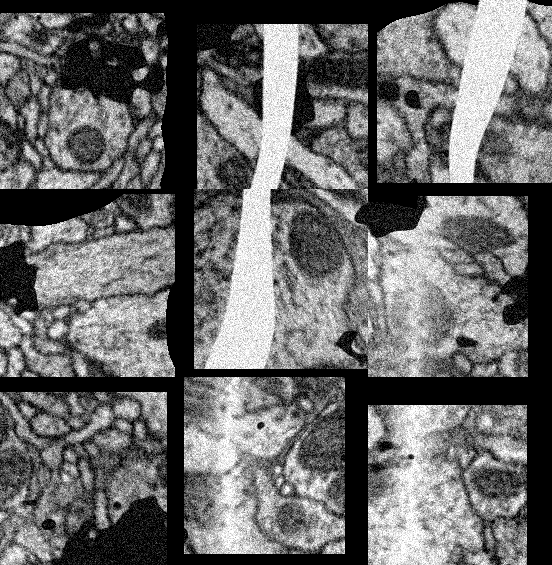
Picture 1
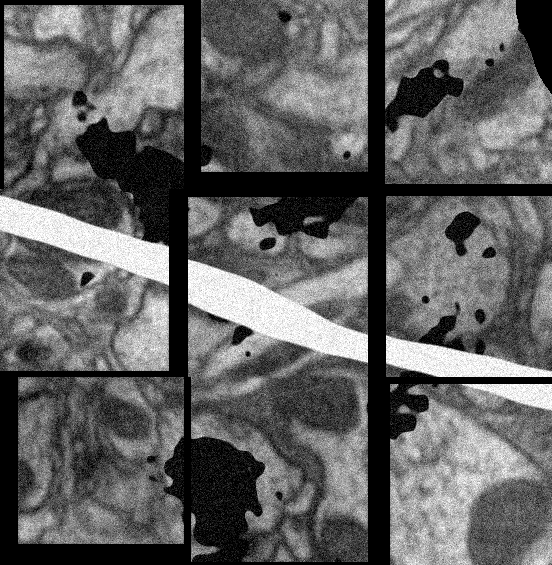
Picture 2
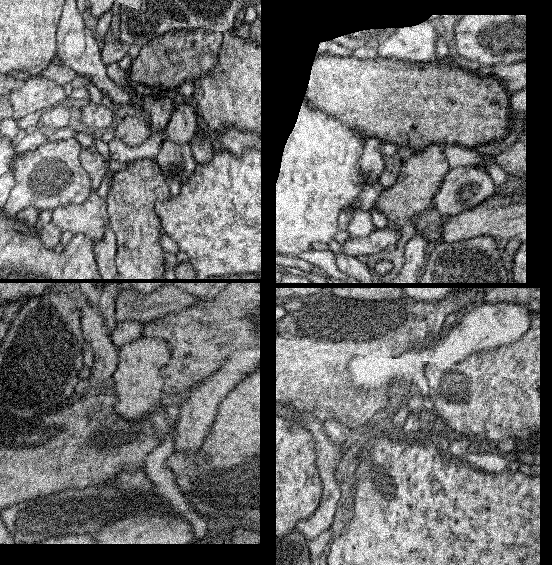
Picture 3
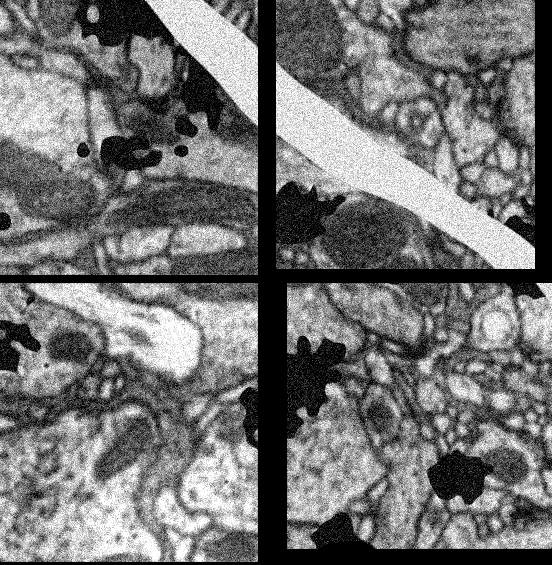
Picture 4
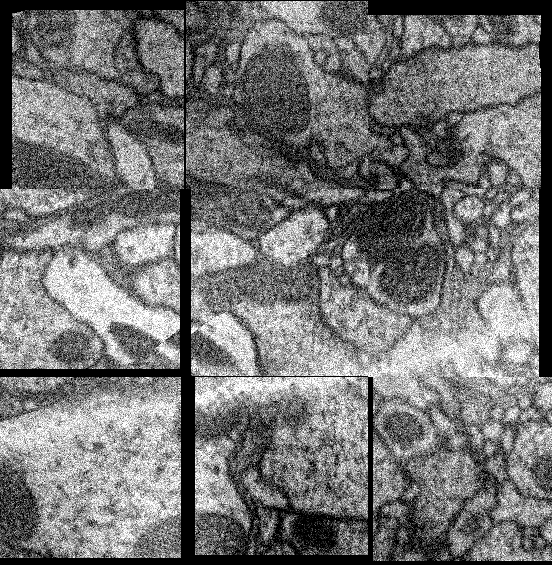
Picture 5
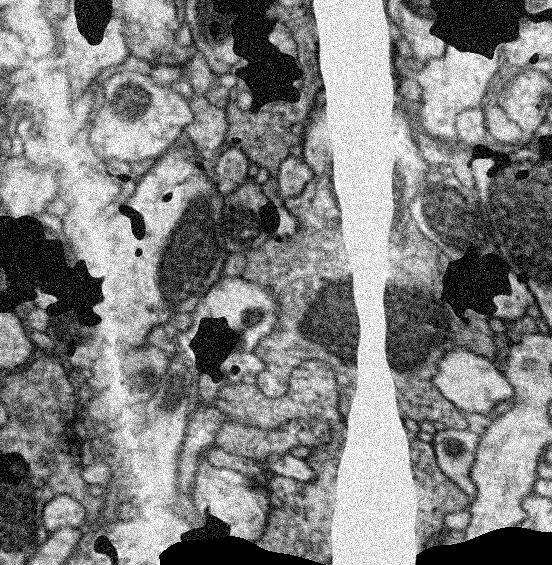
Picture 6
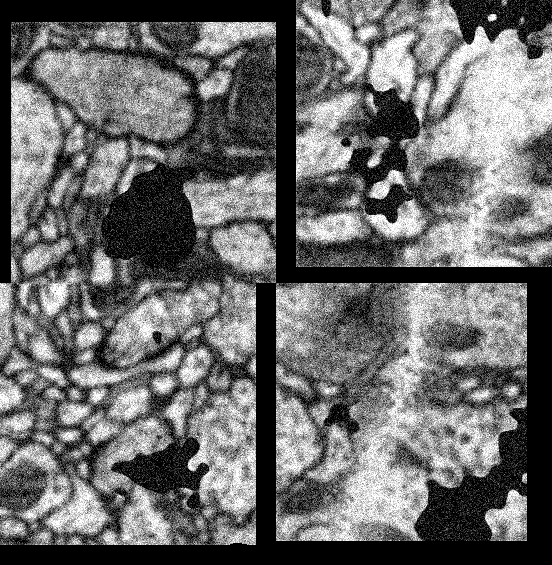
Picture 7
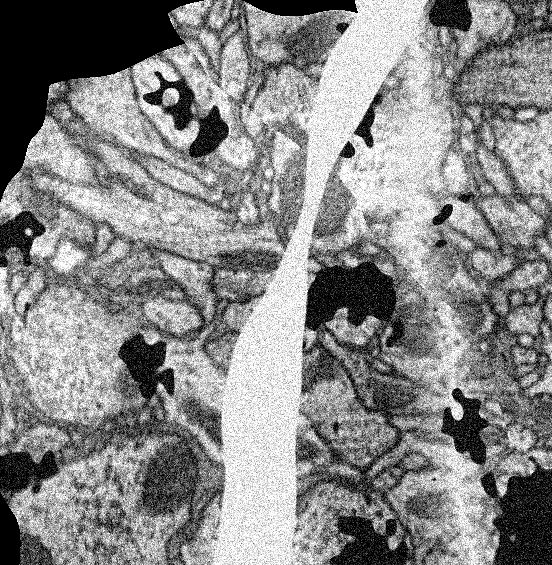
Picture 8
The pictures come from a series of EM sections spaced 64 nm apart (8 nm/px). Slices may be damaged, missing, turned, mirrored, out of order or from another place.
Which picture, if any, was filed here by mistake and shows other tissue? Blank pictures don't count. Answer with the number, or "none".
6

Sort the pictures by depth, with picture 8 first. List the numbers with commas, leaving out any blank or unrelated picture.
8, 2, 1, 5, 4, 3, 7

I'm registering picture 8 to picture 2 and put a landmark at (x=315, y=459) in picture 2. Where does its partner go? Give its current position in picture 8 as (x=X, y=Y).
(x=169, y=539)

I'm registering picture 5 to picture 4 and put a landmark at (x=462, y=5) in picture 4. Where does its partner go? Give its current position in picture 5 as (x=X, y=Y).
(x=413, y=67)

